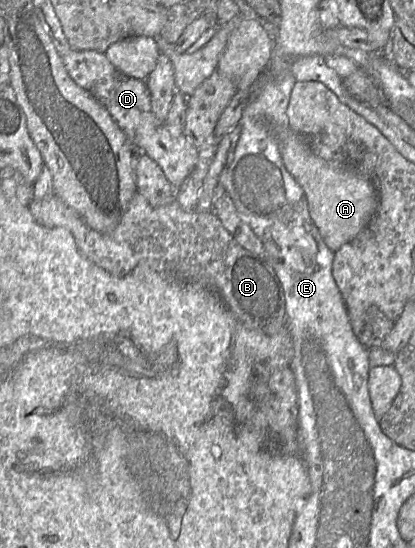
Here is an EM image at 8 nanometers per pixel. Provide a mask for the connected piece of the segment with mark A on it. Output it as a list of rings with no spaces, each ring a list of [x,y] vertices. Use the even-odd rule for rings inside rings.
[[[289,127],[276,130],[283,163],[302,187],[309,215],[327,247],[336,252],[353,240],[370,222],[378,208],[378,194],[373,184],[341,163],[326,160],[312,150],[307,138]]]

